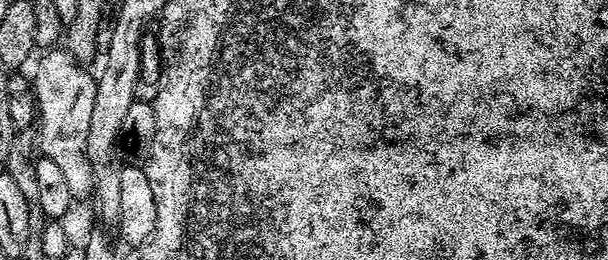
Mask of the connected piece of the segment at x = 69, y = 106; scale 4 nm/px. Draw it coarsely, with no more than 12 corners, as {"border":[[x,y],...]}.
{"border":[[63,48],[37,63],[38,149],[73,199],[94,187],[96,77]]}

